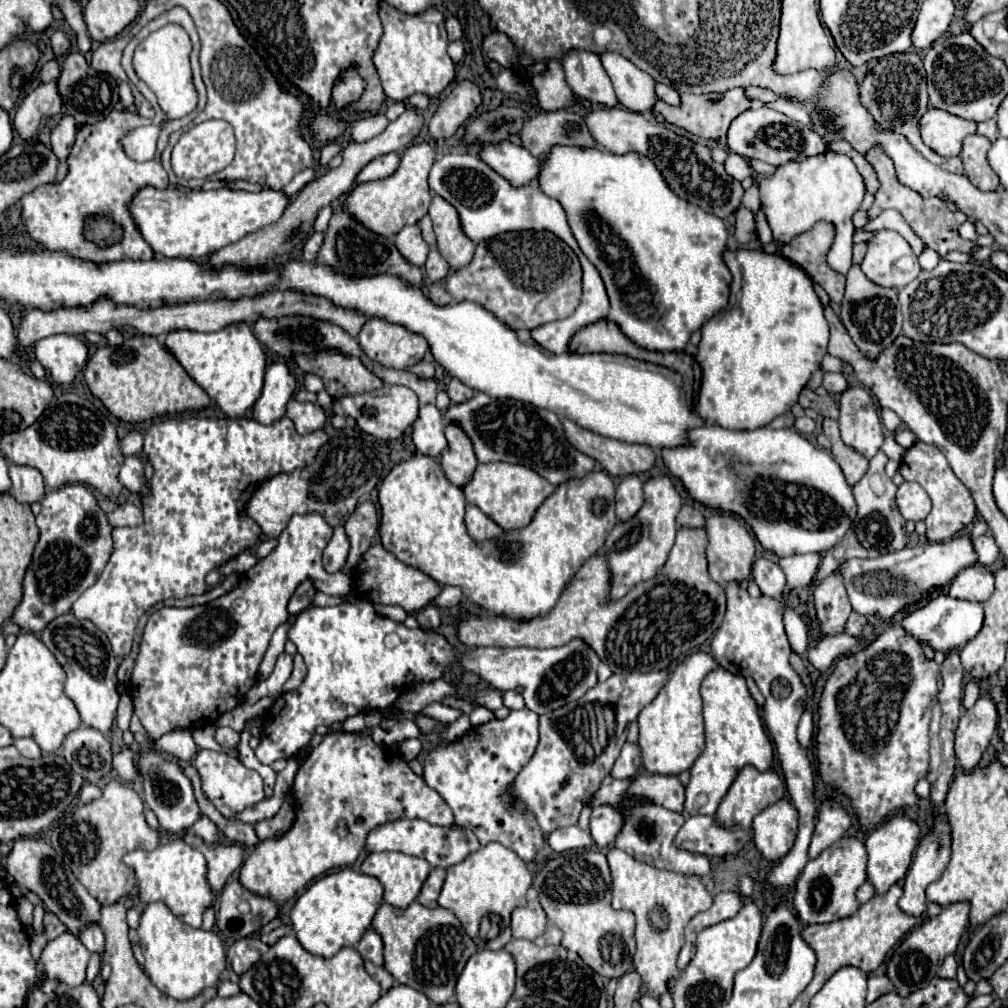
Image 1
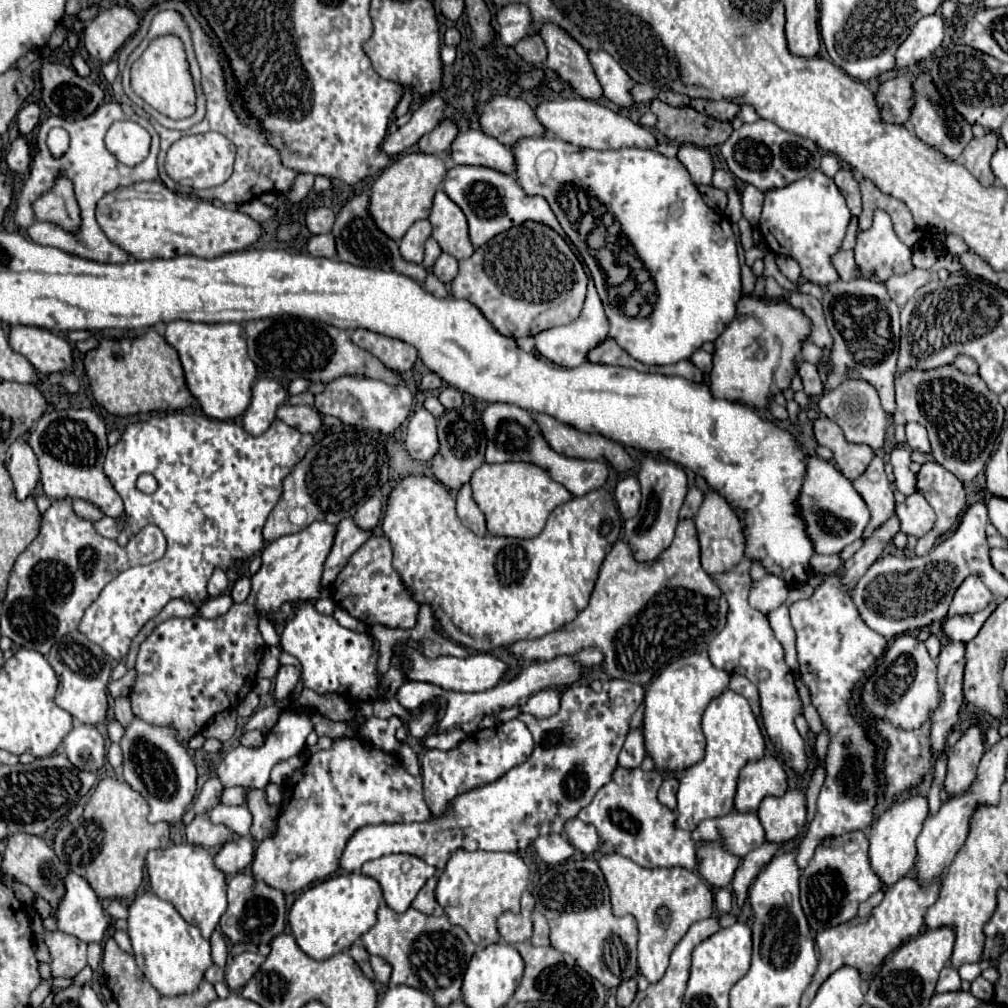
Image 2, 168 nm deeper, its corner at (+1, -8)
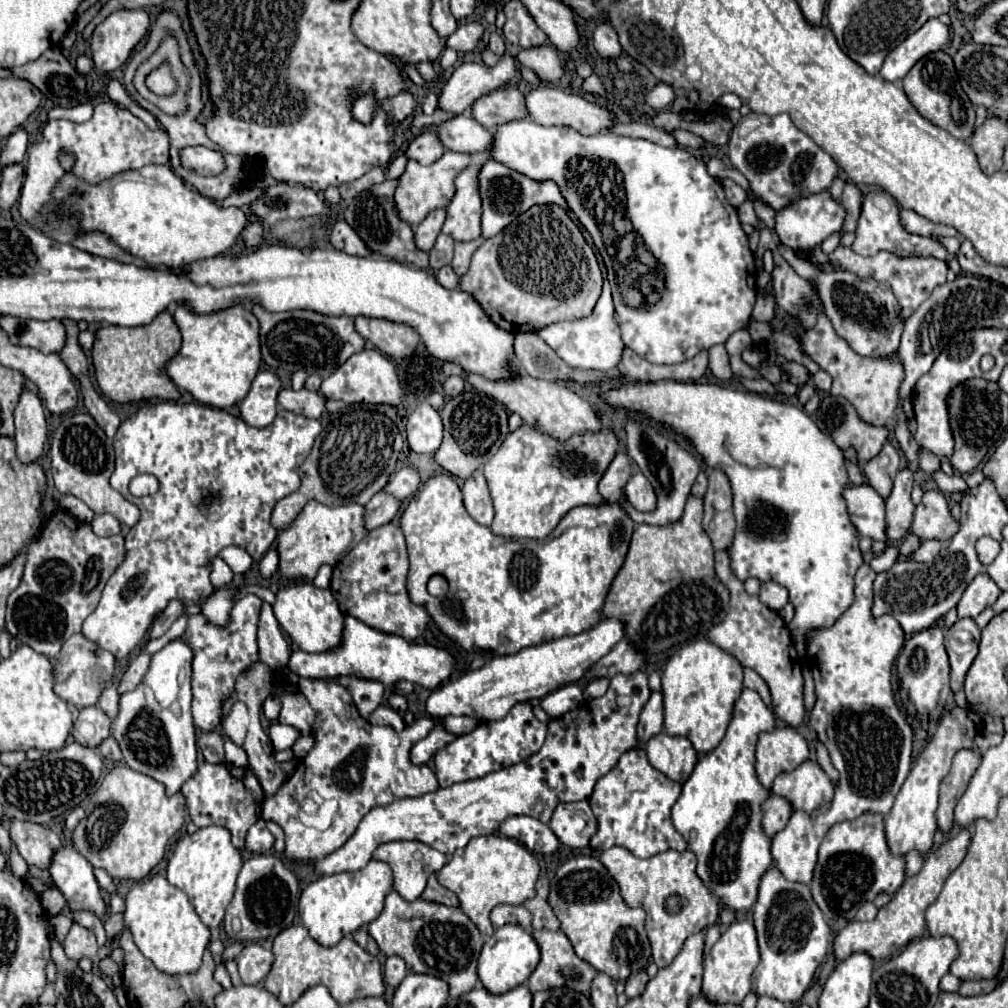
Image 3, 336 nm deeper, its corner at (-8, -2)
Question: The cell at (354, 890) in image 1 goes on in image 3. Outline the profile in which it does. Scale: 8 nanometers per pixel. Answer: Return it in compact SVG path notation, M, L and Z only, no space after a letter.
M372 859L364 869L318 877L300 895L300 917L310 937L320 945L336 945L340 937L352 935L358 927L374 921L384 909L384 897L392 889L392 869L384 861Z

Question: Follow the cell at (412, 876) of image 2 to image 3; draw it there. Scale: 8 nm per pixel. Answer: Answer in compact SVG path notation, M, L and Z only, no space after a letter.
M390 841L374 851L374 859L386 861L394 871L394 889L414 901L424 891L428 877L440 871L448 857L420 841Z

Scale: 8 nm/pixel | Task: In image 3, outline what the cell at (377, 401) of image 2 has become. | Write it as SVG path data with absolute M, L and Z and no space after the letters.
M368 347L348 357L346 363L342 363L328 379L322 381L320 391L328 399L340 399L344 403L386 403L394 407L402 401L404 395L394 363L378 349L368 349Z

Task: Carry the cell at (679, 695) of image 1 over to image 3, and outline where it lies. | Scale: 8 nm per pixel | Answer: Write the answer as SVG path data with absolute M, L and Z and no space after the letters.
M708 639L684 645L670 657L662 673L664 731L680 733L696 745L698 753L708 753L722 741L740 693L742 665L736 657Z

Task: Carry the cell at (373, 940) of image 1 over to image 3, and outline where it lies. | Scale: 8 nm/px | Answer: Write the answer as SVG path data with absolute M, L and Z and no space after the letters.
M388 957L384 963L384 981L396 989L404 977L406 977L406 963L400 957Z

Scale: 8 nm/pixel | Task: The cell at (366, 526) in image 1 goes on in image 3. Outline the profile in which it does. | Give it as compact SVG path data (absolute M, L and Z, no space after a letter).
M402 467L400 471L396 471L388 485L384 489L388 489L388 493L392 493L394 497L400 497L400 501L404 501L406 497L414 495L420 487L420 473L414 467Z

